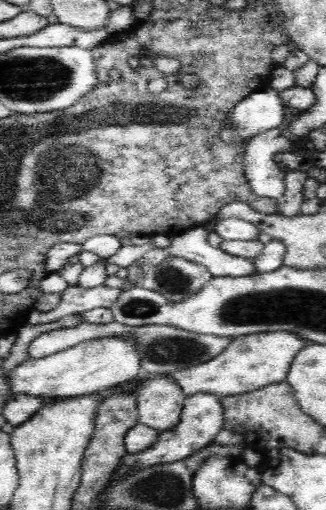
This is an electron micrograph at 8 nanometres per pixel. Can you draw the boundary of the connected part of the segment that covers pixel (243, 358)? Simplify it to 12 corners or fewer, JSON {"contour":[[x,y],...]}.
{"contour":[[289,331],[234,338],[169,374],[187,395],[284,381],[308,341]]}

